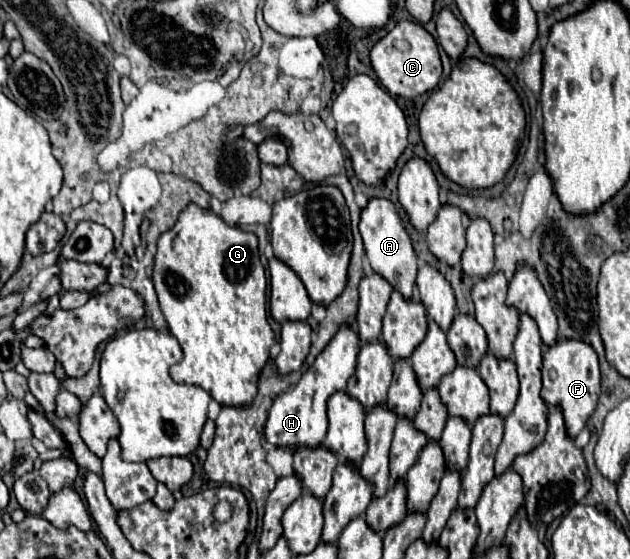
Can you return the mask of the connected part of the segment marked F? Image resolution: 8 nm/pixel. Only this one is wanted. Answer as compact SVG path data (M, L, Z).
M558 339L554 345L544 347L542 363L542 399L548 407L562 405L566 429L572 437L576 437L580 429L586 425L588 417L594 413L600 395L598 355L590 343L584 343L580 339Z

